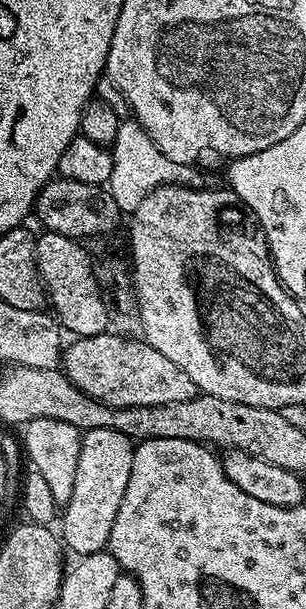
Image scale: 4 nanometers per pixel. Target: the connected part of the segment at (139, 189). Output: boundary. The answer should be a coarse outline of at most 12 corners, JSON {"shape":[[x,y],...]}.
{"shape":[[134,119],[121,120],[106,187],[121,214],[160,185],[202,189],[200,167],[158,151]]}

